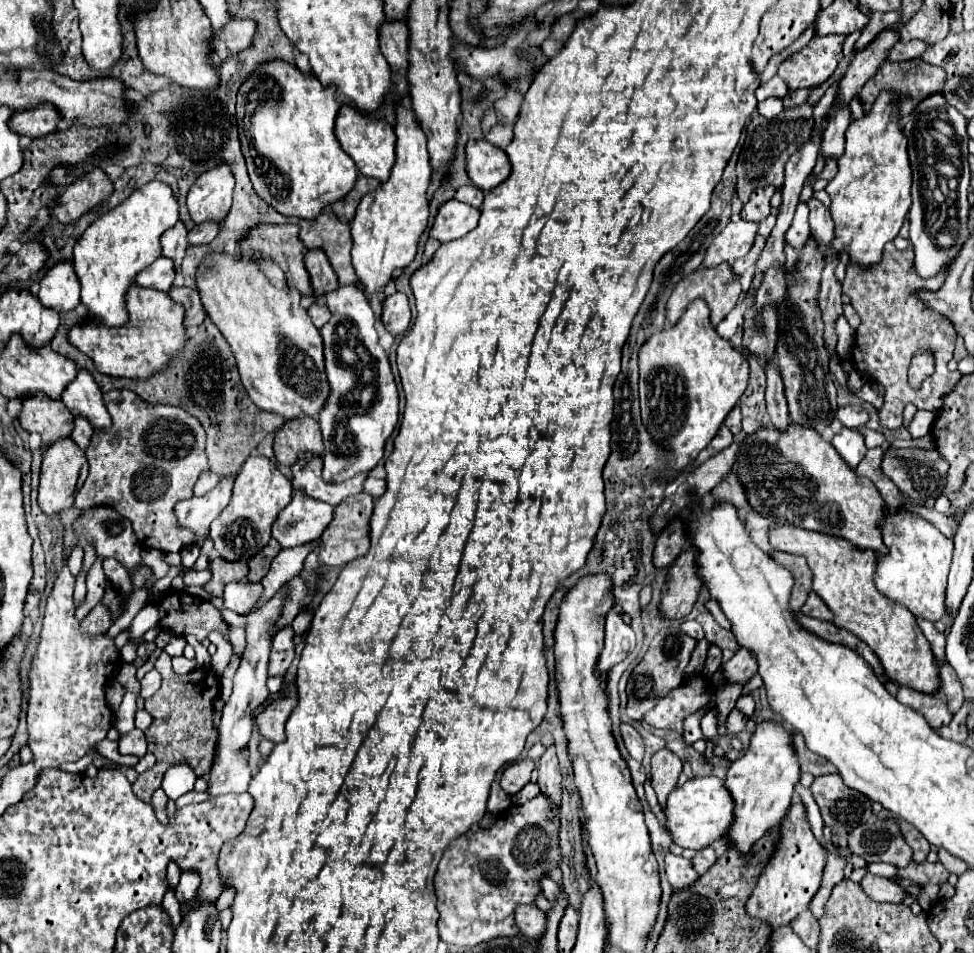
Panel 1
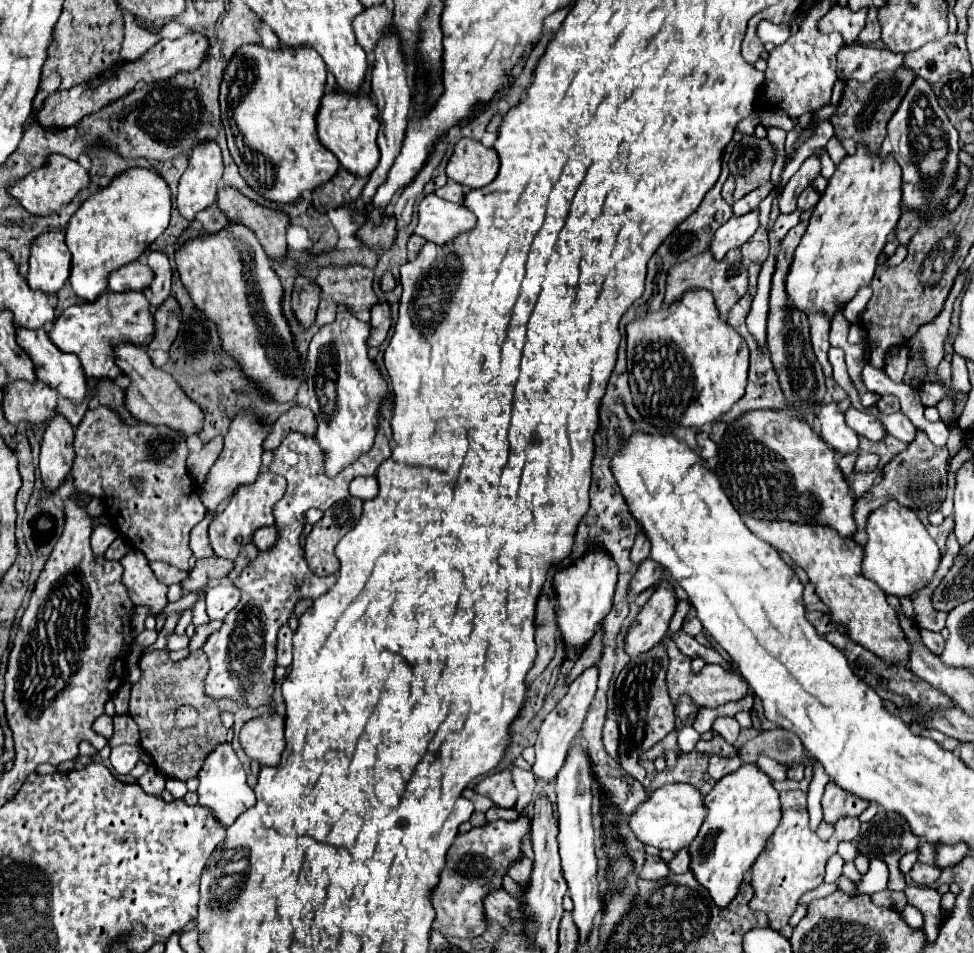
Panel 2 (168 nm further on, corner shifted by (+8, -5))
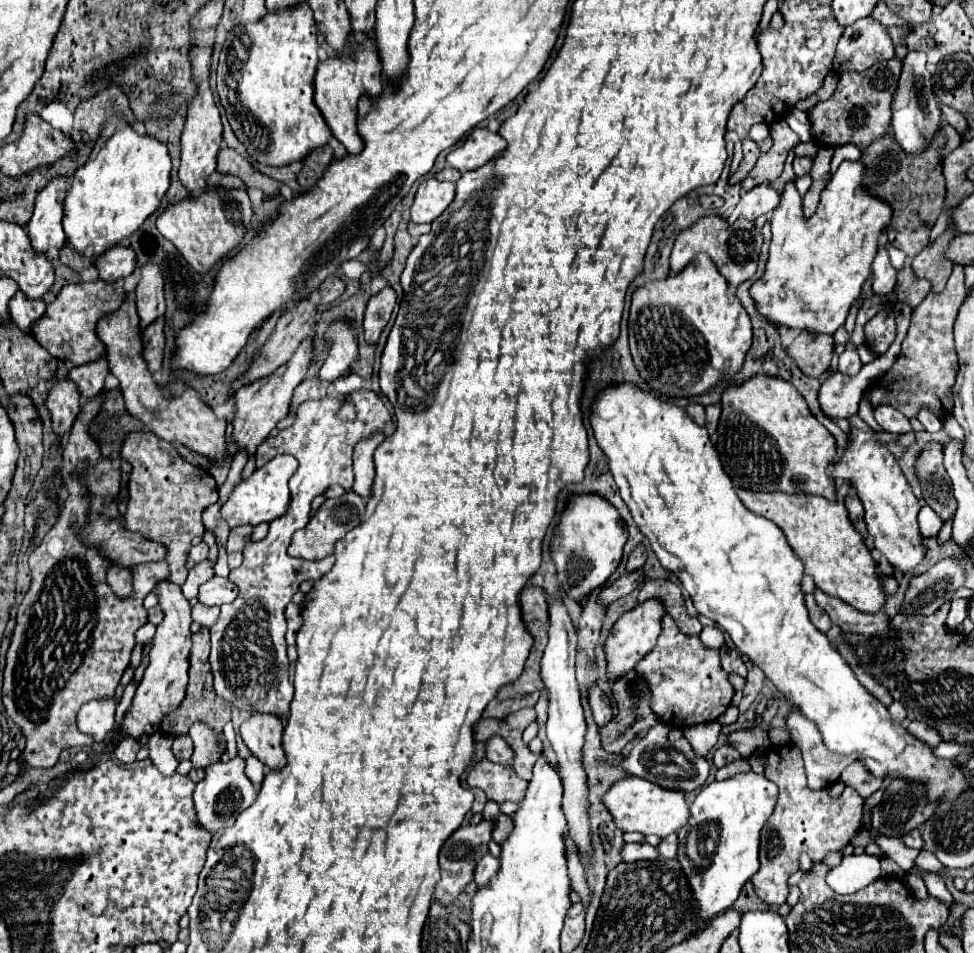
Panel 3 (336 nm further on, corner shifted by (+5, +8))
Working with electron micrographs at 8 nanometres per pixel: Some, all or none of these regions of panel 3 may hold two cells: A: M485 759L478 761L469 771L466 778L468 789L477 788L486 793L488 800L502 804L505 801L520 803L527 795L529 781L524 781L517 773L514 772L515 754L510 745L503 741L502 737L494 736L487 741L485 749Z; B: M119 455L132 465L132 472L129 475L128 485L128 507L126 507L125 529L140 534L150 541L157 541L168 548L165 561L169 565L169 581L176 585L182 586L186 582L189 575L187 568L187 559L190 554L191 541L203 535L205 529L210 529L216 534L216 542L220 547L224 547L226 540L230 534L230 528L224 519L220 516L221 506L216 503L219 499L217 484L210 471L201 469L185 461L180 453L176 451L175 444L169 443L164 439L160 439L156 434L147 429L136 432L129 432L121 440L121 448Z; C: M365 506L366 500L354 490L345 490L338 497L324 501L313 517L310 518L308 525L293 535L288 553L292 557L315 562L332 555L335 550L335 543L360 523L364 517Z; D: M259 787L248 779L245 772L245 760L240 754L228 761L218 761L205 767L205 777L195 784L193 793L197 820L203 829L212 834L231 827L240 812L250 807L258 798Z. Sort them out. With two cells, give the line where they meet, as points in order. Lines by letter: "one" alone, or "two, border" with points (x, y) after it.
A: two, border (486, 758), (499, 763), (512, 766)
B: two, border (215, 503), (213, 502), (201, 514), (201, 520), (205, 528)
C: one
D: one

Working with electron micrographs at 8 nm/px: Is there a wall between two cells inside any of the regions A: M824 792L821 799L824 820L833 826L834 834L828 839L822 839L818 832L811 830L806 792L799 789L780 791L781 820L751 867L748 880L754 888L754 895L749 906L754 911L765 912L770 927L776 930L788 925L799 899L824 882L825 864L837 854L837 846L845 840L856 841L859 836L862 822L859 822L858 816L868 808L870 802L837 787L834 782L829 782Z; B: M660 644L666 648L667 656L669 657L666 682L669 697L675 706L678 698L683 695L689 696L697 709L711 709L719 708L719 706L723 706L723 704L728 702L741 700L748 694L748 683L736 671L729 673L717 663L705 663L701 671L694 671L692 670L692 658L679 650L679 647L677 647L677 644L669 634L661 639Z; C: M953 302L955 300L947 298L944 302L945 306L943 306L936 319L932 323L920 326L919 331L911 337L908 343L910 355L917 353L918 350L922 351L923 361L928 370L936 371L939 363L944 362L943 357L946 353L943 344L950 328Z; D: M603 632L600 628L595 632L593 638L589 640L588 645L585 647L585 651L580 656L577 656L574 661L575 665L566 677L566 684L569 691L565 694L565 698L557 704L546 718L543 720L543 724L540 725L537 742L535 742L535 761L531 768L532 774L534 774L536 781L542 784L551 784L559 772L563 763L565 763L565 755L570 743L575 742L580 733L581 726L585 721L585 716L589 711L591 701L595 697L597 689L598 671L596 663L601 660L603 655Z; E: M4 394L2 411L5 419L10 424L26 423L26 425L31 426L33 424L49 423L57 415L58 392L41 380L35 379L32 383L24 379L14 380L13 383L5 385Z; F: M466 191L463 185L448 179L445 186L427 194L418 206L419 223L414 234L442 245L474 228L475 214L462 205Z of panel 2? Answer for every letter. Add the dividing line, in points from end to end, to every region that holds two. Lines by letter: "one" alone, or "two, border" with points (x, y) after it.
A: two, border (857, 817), (843, 816), (833, 826)
B: one
C: one
D: two, border (595, 665), (587, 667), (568, 686)
E: one
F: two, border (434, 193), (443, 199), (461, 203)

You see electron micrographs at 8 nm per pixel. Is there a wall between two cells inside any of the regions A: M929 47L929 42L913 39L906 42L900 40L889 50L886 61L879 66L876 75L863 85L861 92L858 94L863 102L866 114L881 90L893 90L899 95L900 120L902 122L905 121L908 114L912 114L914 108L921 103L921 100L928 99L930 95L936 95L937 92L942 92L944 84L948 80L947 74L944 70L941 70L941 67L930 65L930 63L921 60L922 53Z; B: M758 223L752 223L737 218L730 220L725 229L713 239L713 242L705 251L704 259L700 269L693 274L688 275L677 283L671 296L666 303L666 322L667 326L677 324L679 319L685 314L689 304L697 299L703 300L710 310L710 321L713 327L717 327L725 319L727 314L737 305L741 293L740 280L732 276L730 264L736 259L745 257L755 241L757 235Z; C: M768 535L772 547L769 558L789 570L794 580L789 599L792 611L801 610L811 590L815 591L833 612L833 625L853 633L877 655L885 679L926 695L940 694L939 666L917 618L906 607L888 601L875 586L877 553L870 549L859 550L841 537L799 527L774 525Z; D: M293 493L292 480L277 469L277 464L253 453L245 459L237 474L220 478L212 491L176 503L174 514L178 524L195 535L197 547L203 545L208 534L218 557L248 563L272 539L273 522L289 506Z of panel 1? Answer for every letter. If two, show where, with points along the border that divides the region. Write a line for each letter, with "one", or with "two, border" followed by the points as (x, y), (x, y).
A: two, border (920, 59), (915, 57), (909, 60), (886, 60)
B: two, border (729, 264), (723, 262), (712, 268), (700, 268)
C: two, border (772, 550), (782, 550), (801, 555), (811, 571), (812, 589)
D: two, border (234, 476), (229, 502), (210, 523), (208, 533)

